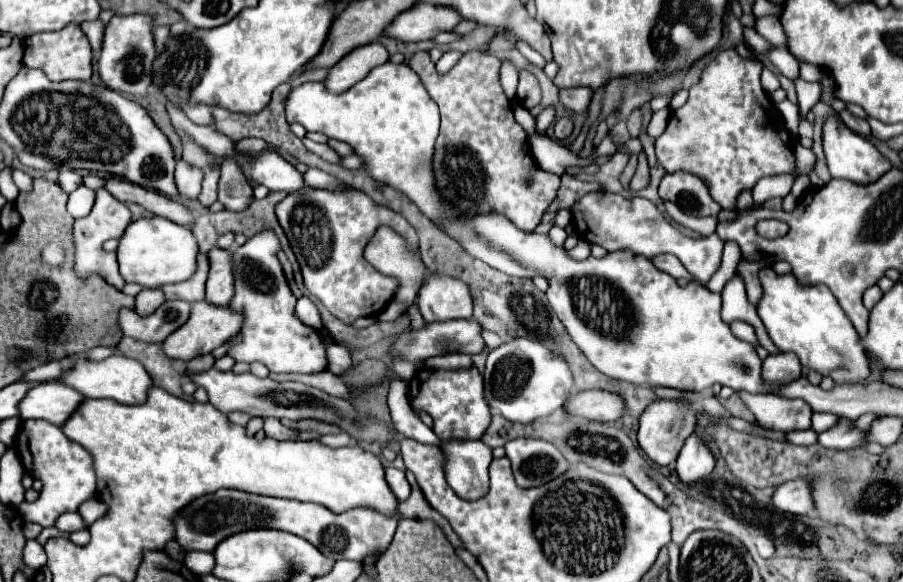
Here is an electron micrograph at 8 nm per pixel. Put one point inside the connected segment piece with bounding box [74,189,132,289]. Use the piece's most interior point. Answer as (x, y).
(109, 217)

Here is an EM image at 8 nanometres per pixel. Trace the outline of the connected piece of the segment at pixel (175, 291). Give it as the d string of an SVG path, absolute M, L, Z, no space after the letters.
M200 255L196 271L190 279L186 279L182 283L164 285L162 291L164 291L166 299L184 299L188 303L202 301L204 299L204 281L206 281L206 277L208 277L208 257Z

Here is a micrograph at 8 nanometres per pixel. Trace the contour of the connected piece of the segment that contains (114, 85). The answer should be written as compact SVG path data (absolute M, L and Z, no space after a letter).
M134 13L134 15L114 15L110 23L104 29L102 39L102 51L98 59L98 73L102 83L108 89L114 89L118 93L142 97L148 95L150 87L150 67L156 57L154 47L154 19L150 15Z

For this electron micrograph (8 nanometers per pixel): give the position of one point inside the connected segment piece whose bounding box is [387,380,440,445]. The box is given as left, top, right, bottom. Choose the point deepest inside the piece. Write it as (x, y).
(404, 421)

